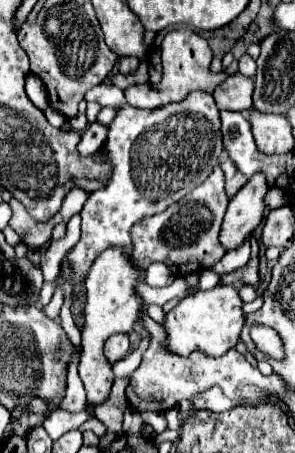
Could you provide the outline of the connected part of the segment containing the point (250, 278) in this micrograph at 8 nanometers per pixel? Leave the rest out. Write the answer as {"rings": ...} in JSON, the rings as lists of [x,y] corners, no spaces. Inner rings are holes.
{"rings":[[[250,238],[250,248],[252,248],[252,254],[250,254],[250,260],[244,268],[240,268],[238,272],[234,272],[230,278],[228,278],[228,284],[238,284],[238,282],[244,282],[244,284],[252,284],[252,286],[258,286],[258,242],[254,238]]]}

